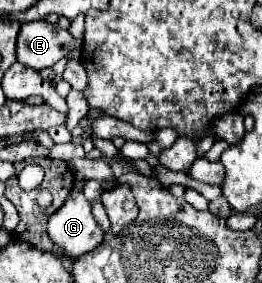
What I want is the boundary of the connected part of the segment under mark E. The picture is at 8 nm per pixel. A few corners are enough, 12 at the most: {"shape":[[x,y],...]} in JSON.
{"shape":[[45,21],[21,25],[17,61],[51,67],[81,41]]}

